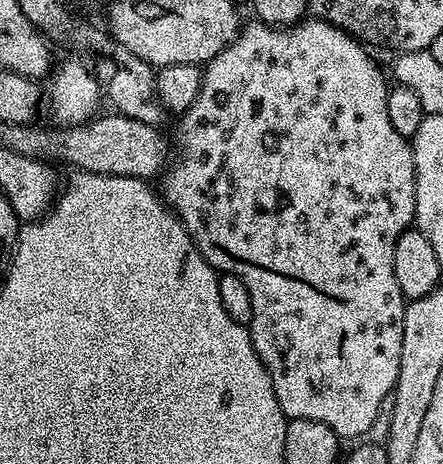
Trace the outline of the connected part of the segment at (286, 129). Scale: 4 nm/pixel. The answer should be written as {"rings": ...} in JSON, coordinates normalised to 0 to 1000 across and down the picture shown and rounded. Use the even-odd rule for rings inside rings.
{"rings":[[[711,37],[688,39],[684,45],[659,52],[657,58],[614,58],[607,50],[585,45],[553,47],[533,71],[533,84],[510,97],[481,127],[470,129],[451,164],[451,190],[438,218],[404,250],[397,265],[397,300],[393,291],[393,341],[372,358],[359,379],[359,418],[372,438],[388,448],[393,461],[411,476],[411,485],[429,502],[438,528],[465,554],[465,563],[490,586],[508,593],[526,593],[564,623],[564,657],[569,659],[569,694],[564,711],[569,716],[569,750],[582,761],[591,787],[614,823],[619,856],[637,881],[637,890],[650,903],[688,903],[691,907],[727,907],[754,925],[754,933],[765,938],[770,948],[801,948],[806,942],[828,940],[833,925],[844,916],[849,903],[860,901],[871,871],[878,866],[885,841],[898,821],[898,795],[903,793],[903,772],[907,769],[907,700],[912,698],[912,666],[916,647],[907,623],[898,623],[898,597],[889,597],[889,528],[898,528],[898,511],[907,511],[912,498],[932,487],[939,461],[935,459],[935,425],[939,422],[939,375],[935,373],[935,330],[923,300],[907,295],[889,269],[880,269],[880,244],[871,244],[871,218],[880,194],[878,181],[867,181],[867,162],[858,155],[858,144],[837,127],[833,103],[808,84],[797,84],[783,67],[770,58],[756,58],[752,50],[740,50],[731,41]]]}

